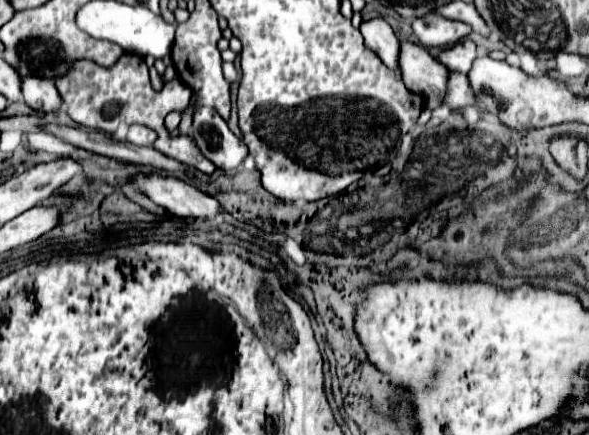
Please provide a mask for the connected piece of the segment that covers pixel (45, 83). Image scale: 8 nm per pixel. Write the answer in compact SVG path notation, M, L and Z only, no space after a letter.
M25 76L21 78L21 92L25 102L33 110L51 112L61 106L61 98L59 98L59 92L55 90L53 80L47 80L41 76Z

